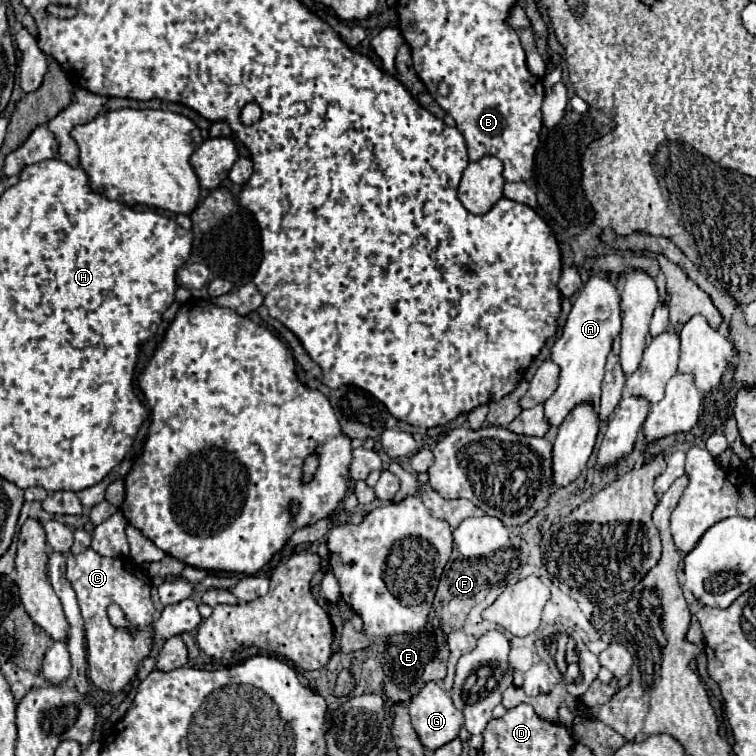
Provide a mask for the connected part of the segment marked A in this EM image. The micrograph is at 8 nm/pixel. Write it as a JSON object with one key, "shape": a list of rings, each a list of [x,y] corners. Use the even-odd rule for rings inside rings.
{"shape":[[[590,276],[574,300],[572,312],[568,314],[562,336],[552,346],[552,360],[562,368],[558,390],[546,400],[544,412],[552,426],[560,426],[568,412],[580,402],[598,402],[600,384],[604,378],[606,356],[610,354],[614,336],[620,336],[620,294],[616,284],[606,276]],[[594,380],[594,382],[590,382]]]}

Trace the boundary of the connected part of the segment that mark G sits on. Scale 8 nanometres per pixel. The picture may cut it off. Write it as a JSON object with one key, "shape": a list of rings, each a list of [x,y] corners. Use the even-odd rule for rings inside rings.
{"shape":[[[428,682],[408,704],[412,726],[420,742],[436,750],[458,736],[464,716],[454,708],[450,694],[436,682]]]}

